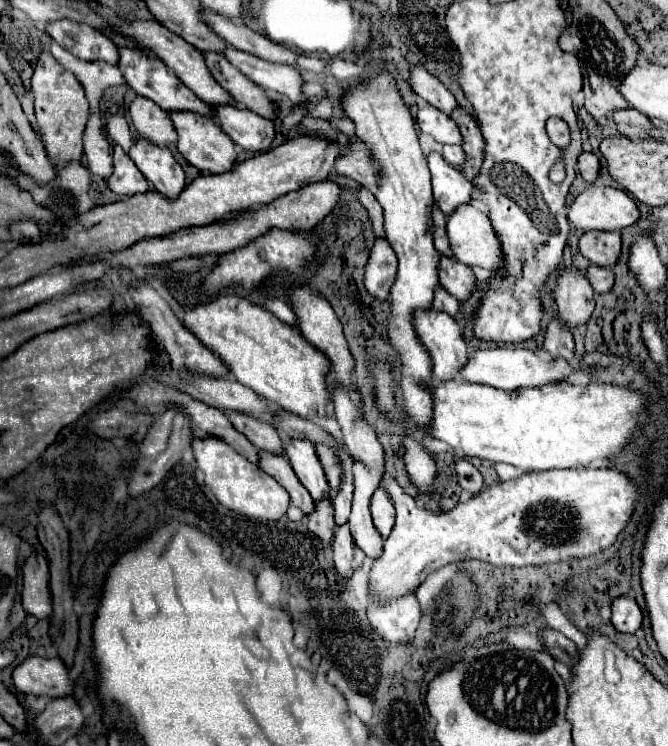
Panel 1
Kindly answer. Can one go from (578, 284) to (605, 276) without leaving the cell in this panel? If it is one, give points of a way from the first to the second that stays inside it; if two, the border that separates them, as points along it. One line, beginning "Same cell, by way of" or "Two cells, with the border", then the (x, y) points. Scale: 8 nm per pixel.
Two cells, with the border (586, 273), (588, 281), (590, 281), (590, 283), (592, 284), (593, 290), (595, 291), (596, 295)

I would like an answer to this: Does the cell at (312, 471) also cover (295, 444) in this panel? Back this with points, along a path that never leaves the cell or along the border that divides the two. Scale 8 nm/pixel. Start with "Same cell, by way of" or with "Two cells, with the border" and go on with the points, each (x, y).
Same cell, by way of (304, 453)

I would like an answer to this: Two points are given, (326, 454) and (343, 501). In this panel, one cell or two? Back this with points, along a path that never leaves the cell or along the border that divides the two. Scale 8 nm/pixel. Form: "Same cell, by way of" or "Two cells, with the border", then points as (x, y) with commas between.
Two cells, with the border (333, 496), (336, 496), (338, 494), (338, 491), (340, 490), (340, 487), (343, 484), (343, 463), (340, 457), (338, 457), (338, 453)

